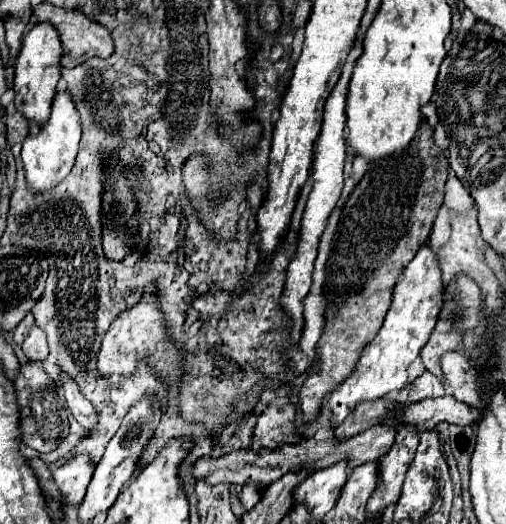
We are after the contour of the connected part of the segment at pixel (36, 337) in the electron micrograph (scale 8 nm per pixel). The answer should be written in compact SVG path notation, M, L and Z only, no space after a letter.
M34 325L32 331L30 331L30 335L26 337L26 341L22 343L22 351L24 351L24 355L30 361L44 361L46 355L48 355L46 333Z

